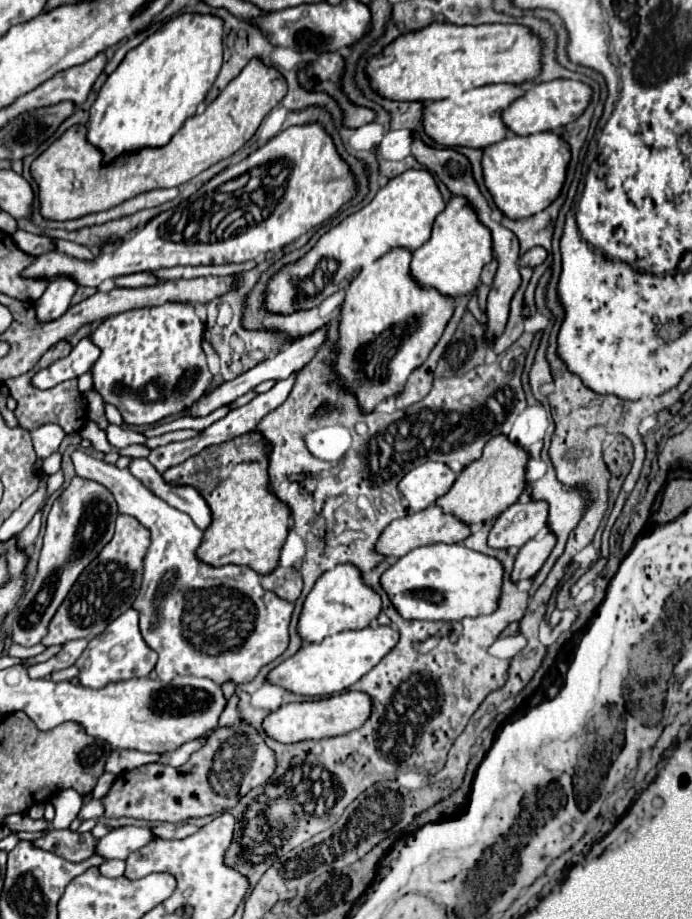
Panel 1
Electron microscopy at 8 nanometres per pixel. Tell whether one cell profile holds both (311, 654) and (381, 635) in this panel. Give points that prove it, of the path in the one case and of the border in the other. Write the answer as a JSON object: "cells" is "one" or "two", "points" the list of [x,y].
{"cells":"one","points":[[346,653]]}

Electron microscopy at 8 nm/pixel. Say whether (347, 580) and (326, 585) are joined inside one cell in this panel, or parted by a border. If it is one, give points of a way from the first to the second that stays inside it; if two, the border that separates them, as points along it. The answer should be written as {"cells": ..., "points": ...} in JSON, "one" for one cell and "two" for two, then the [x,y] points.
{"cells":"one","points":[[336,576]]}

